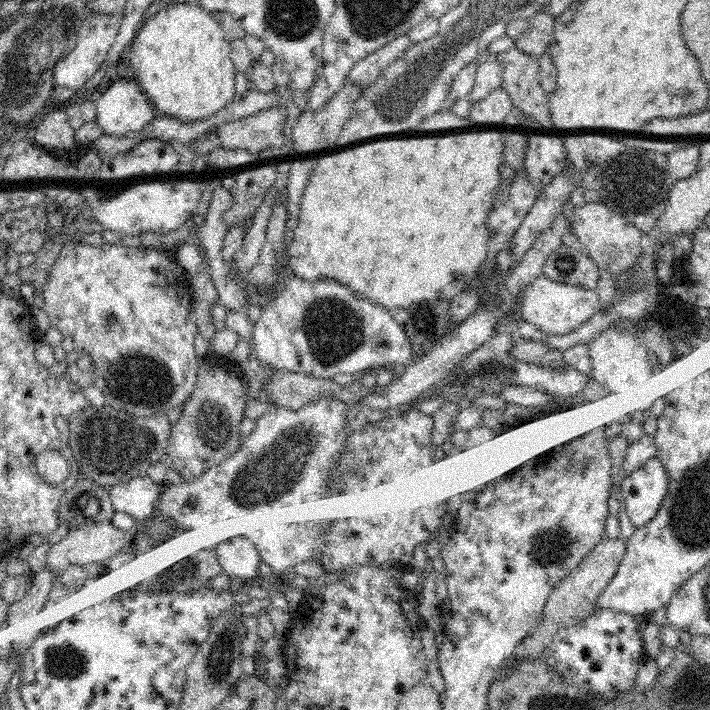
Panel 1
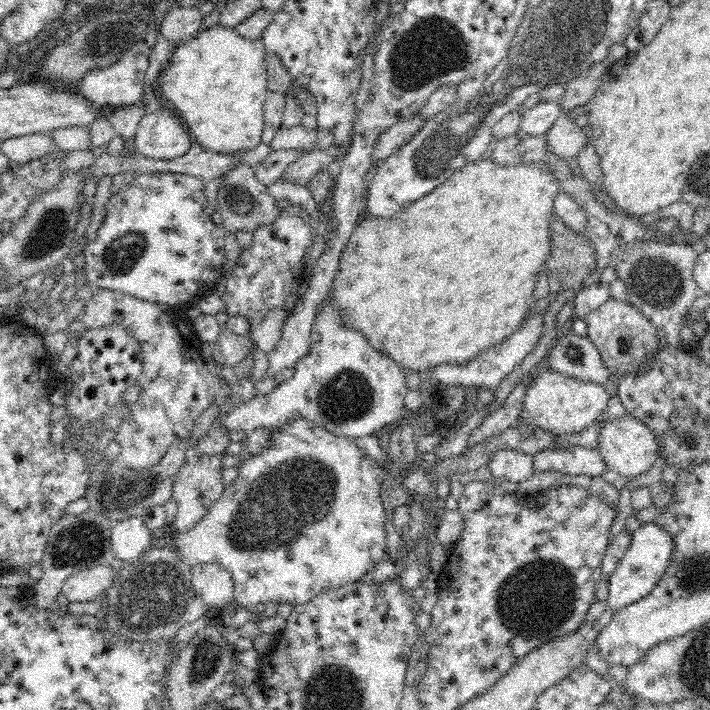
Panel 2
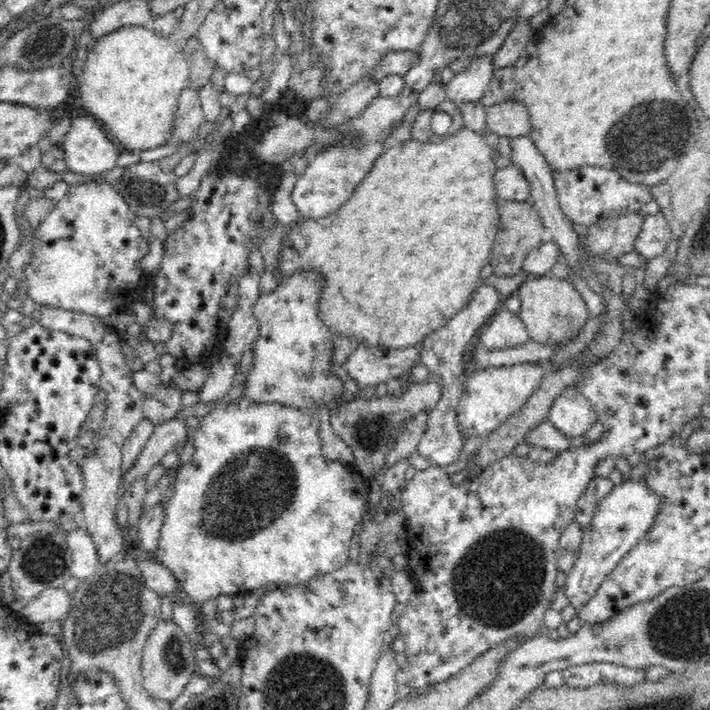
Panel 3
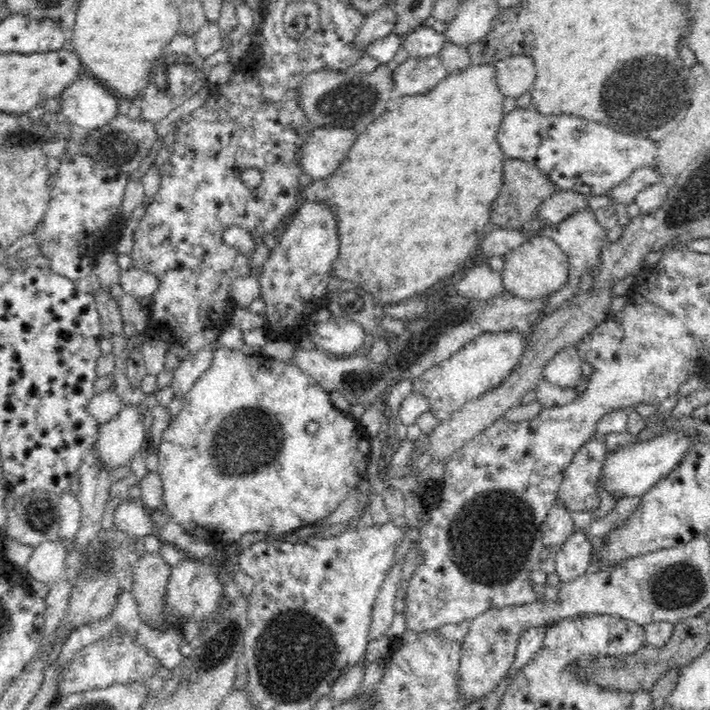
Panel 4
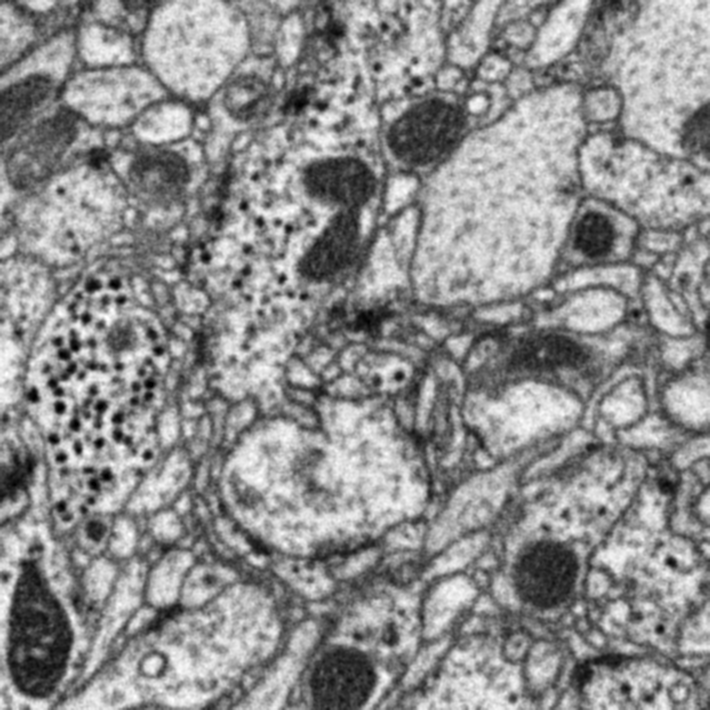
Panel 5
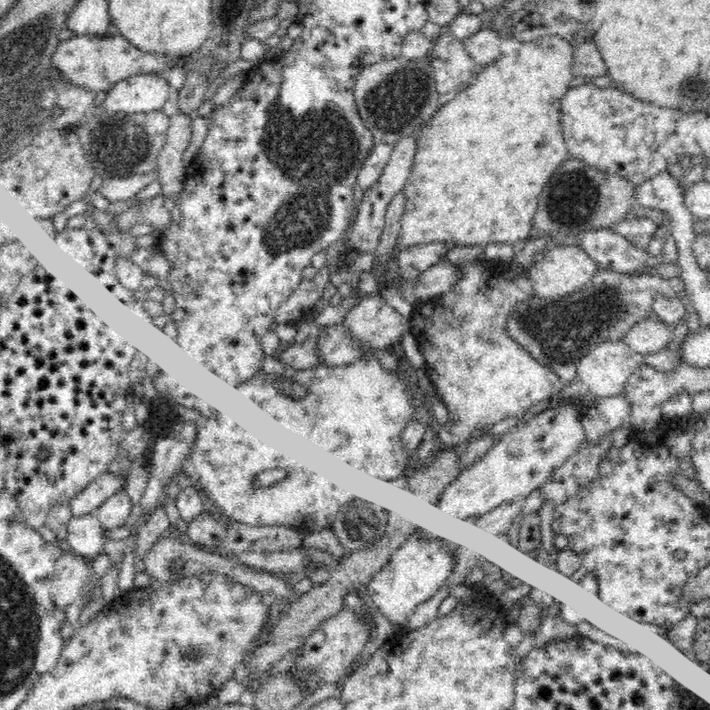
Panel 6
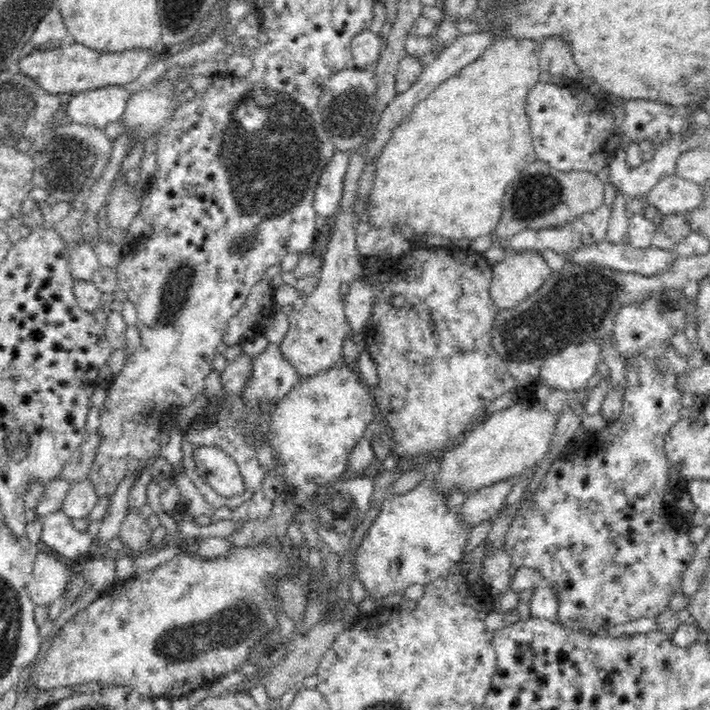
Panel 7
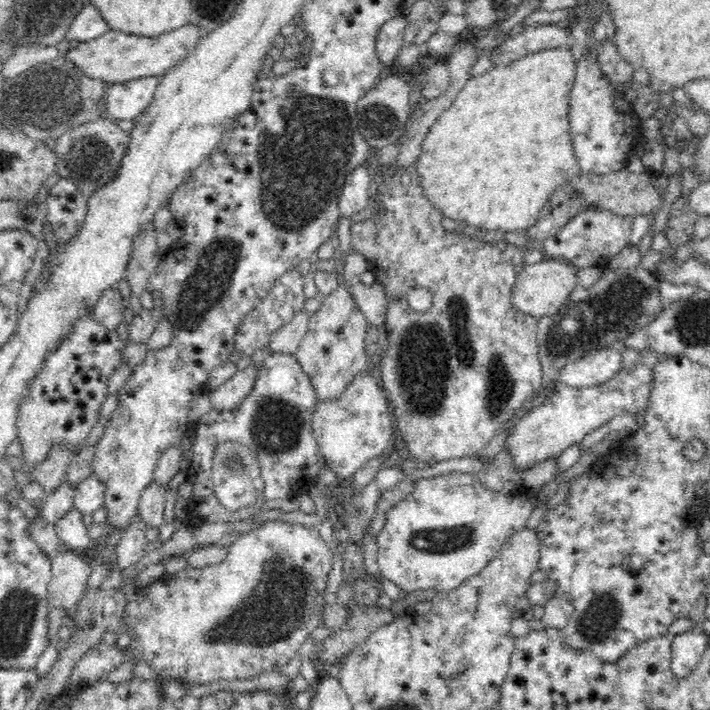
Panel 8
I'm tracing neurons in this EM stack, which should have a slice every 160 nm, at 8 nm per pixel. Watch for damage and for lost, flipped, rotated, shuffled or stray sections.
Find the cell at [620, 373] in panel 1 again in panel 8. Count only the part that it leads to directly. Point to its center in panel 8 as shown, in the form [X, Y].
[591, 370]

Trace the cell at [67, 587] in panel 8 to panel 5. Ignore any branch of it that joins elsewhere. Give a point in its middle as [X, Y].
[99, 579]

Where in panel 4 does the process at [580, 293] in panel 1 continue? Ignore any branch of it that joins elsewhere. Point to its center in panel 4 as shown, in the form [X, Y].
[484, 364]

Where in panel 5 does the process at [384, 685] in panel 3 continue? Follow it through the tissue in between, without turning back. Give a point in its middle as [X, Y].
[448, 598]

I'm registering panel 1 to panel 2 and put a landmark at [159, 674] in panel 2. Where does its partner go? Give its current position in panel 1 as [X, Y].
[180, 648]

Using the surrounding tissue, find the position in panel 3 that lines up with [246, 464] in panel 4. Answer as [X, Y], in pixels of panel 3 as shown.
[252, 505]

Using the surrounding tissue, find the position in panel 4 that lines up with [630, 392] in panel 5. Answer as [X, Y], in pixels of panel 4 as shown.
[568, 350]

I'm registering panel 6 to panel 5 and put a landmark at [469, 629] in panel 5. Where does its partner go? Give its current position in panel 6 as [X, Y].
[439, 614]

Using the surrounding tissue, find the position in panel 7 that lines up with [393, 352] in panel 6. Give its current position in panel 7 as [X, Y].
[356, 361]

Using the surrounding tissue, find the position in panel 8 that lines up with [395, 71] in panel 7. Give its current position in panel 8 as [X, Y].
[431, 74]

